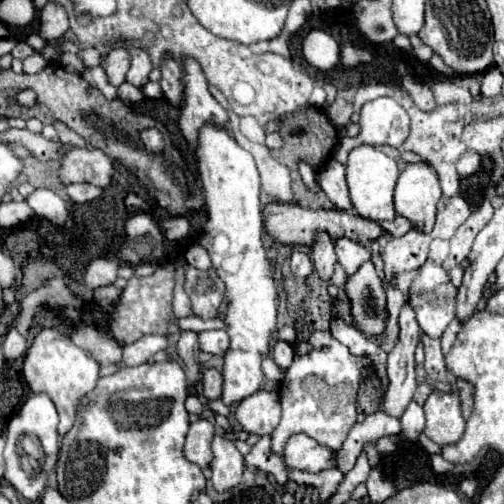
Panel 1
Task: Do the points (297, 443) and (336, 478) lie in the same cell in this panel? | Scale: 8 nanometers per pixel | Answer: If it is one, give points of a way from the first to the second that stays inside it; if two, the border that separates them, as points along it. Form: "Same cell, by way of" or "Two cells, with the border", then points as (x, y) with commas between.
Two cells, with the border (287, 469), (296, 469), (303, 470), (306, 472), (318, 473), (333, 467), (337, 467)

